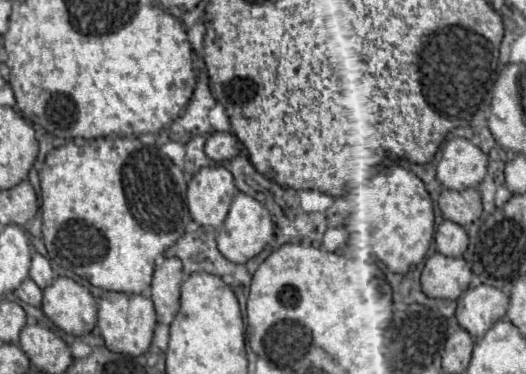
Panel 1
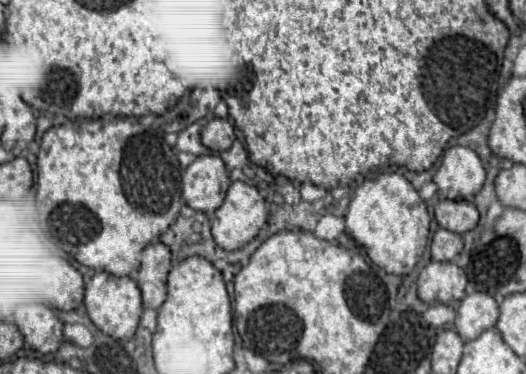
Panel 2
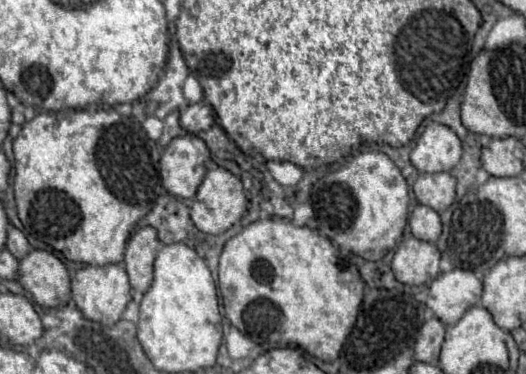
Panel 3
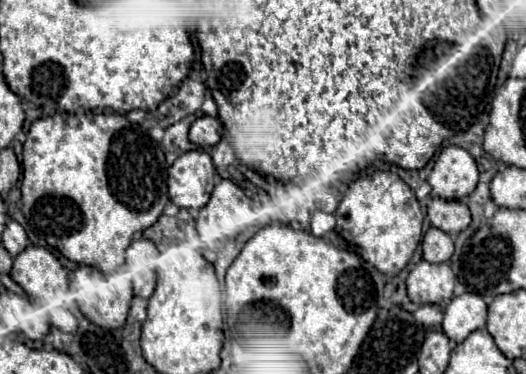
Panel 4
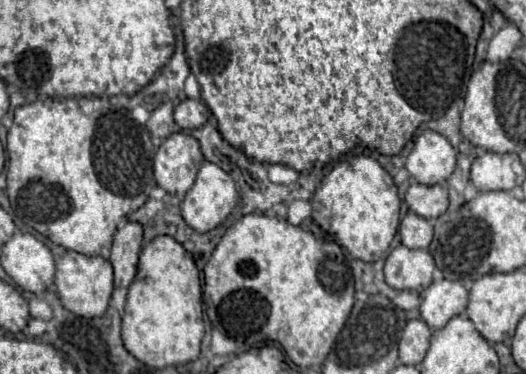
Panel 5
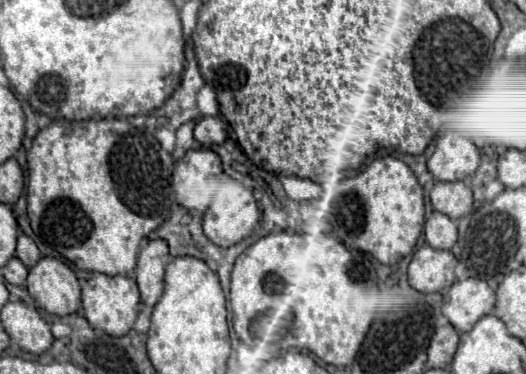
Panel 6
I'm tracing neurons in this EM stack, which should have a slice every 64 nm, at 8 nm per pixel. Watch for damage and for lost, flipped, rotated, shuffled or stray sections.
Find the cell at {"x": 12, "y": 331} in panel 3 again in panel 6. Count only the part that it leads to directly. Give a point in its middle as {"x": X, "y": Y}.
{"x": 32, "y": 334}

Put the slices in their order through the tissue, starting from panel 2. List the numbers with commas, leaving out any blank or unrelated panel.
2, 4, 5, 1, 6, 3

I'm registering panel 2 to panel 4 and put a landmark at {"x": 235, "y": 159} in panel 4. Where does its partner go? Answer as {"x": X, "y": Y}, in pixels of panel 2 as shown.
{"x": 250, "y": 159}

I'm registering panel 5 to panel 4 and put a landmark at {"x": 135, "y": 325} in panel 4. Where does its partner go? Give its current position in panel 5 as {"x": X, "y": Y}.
{"x": 115, "y": 317}

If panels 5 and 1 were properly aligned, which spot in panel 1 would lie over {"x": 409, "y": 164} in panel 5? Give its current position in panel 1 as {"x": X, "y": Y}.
{"x": 440, "y": 173}

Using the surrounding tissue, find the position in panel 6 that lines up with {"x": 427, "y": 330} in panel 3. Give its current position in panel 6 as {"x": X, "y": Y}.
{"x": 441, "y": 337}

